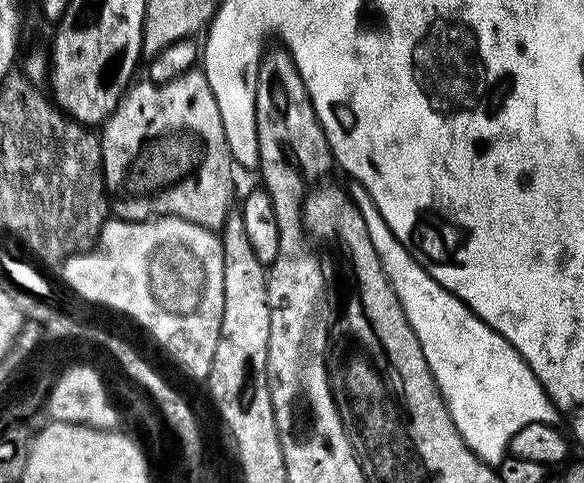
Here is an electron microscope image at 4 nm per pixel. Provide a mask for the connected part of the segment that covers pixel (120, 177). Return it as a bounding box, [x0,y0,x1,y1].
[99,70,235,229]

